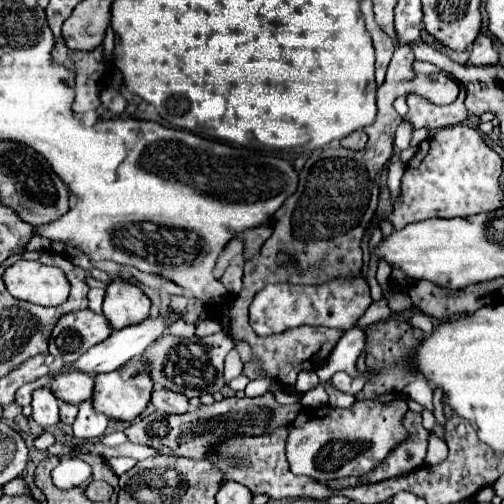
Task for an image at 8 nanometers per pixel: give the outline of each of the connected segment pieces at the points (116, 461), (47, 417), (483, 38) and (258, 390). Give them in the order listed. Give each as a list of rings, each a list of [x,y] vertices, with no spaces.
[[[110,458],[108,460],[108,464],[110,464],[110,468],[114,470],[114,474],[124,474],[124,472],[128,472],[130,468],[134,468],[134,464],[136,464],[136,460],[134,458]]]
[[[38,388],[32,394],[32,418],[42,426],[50,428],[58,422],[58,400],[50,388]]]
[[[478,34],[470,50],[470,64],[484,66],[484,64],[496,64],[496,62],[498,62],[498,52],[496,52],[494,40],[488,34]]]
[[[256,378],[256,380],[252,380],[248,386],[246,386],[246,396],[248,398],[256,398],[256,396],[262,396],[262,394],[266,394],[268,388],[271,384],[272,380],[267,378]]]

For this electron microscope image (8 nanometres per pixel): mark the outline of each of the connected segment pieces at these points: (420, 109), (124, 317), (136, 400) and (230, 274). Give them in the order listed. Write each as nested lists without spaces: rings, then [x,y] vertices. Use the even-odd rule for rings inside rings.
[[[464,90],[460,92],[458,100],[452,102],[450,106],[436,106],[430,100],[418,96],[418,94],[408,94],[408,114],[406,120],[414,126],[414,128],[422,128],[428,126],[432,128],[446,128],[446,126],[456,126],[462,124],[468,116],[466,106],[464,106]]]
[[[116,276],[106,288],[104,316],[114,330],[138,324],[150,316],[150,300],[138,286]]]
[[[144,358],[130,360],[130,364],[124,364],[124,368],[118,368],[116,372],[100,374],[94,378],[94,382],[96,382],[94,394],[92,394],[94,408],[116,420],[124,420],[124,422],[134,420],[138,414],[144,412],[144,408],[152,398],[154,384],[150,378],[150,364],[144,364]]]
[[[230,265],[223,274],[220,281],[226,288],[237,294],[242,289],[243,268],[238,265]]]

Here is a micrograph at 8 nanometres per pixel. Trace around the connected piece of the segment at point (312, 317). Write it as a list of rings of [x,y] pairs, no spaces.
[[[360,276],[356,280],[332,280],[322,286],[268,284],[254,296],[250,306],[250,324],[258,336],[270,336],[294,326],[324,326],[350,330],[372,304],[369,285]]]

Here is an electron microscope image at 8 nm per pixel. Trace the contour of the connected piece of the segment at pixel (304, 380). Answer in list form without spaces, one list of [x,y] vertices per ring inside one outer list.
[[[300,372],[300,376],[298,376],[294,388],[296,388],[298,394],[304,394],[304,392],[316,388],[318,384],[320,384],[320,378],[316,376],[316,372]]]

